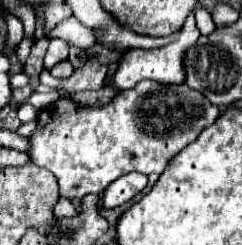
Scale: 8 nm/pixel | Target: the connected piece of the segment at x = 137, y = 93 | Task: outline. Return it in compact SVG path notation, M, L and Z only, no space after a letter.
M143 81L137 83L137 87L119 91L117 97L107 107L79 107L69 97L61 97L53 103L53 107L45 107L39 111L37 117L37 129L33 131L31 139L31 161L39 167L49 169L61 189L61 197L67 199L83 199L87 193L103 193L105 187L119 179L121 175L127 175L131 171L139 171L143 175L151 173L163 173L163 169L169 165L169 161L189 143L193 143L199 133L213 125L219 117L219 107L211 105L205 95L199 91L187 87L187 85L161 85Z

